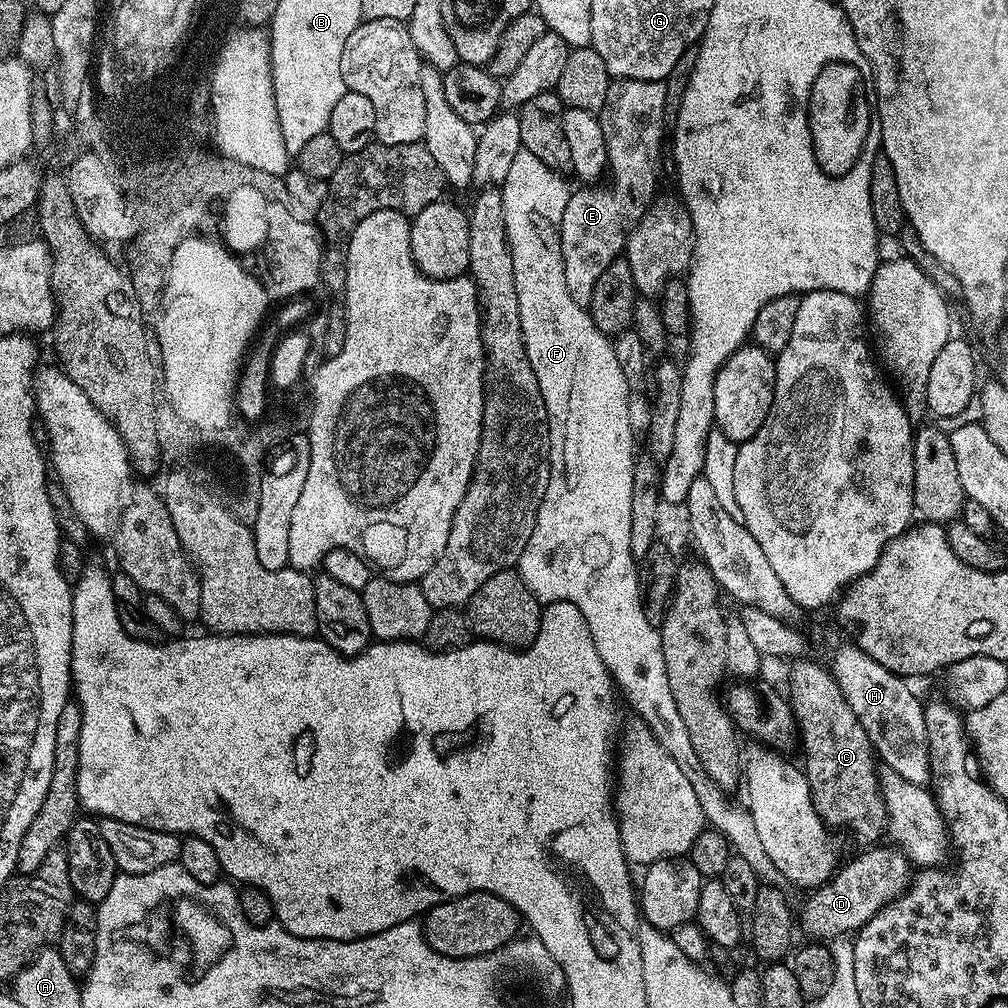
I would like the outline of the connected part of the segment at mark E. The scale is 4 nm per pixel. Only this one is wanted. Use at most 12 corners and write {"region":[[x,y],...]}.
{"region":[[613,79],[600,109],[608,184],[562,214],[570,298],[621,259],[653,203],[666,83]]}

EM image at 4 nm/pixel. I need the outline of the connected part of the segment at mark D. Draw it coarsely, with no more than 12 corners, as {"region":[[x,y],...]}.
{"region":[[865,849],[802,910],[818,940],[854,934],[911,883],[902,850]]}

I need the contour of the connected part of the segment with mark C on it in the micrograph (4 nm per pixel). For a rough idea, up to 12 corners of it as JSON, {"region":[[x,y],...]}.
{"region":[[793,659],[786,699],[812,805],[885,835],[878,757],[831,671]]}

